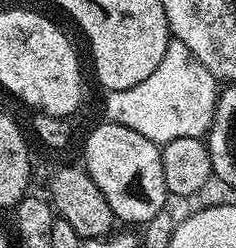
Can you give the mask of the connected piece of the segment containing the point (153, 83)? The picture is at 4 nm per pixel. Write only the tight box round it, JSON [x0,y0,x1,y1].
[105,38,220,145]

